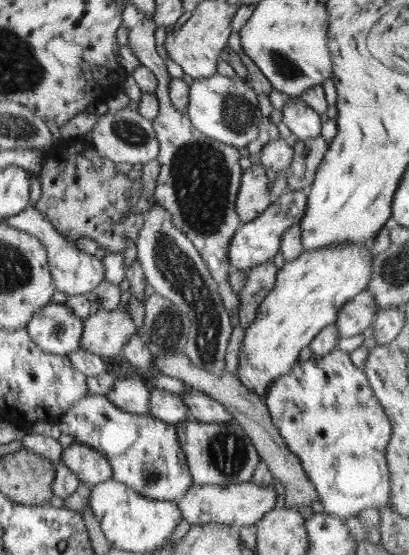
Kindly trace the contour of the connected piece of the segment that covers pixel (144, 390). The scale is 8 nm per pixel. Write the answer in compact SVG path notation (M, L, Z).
M132 374L116 380L110 392L104 396L124 412L148 415L151 389L144 377Z

